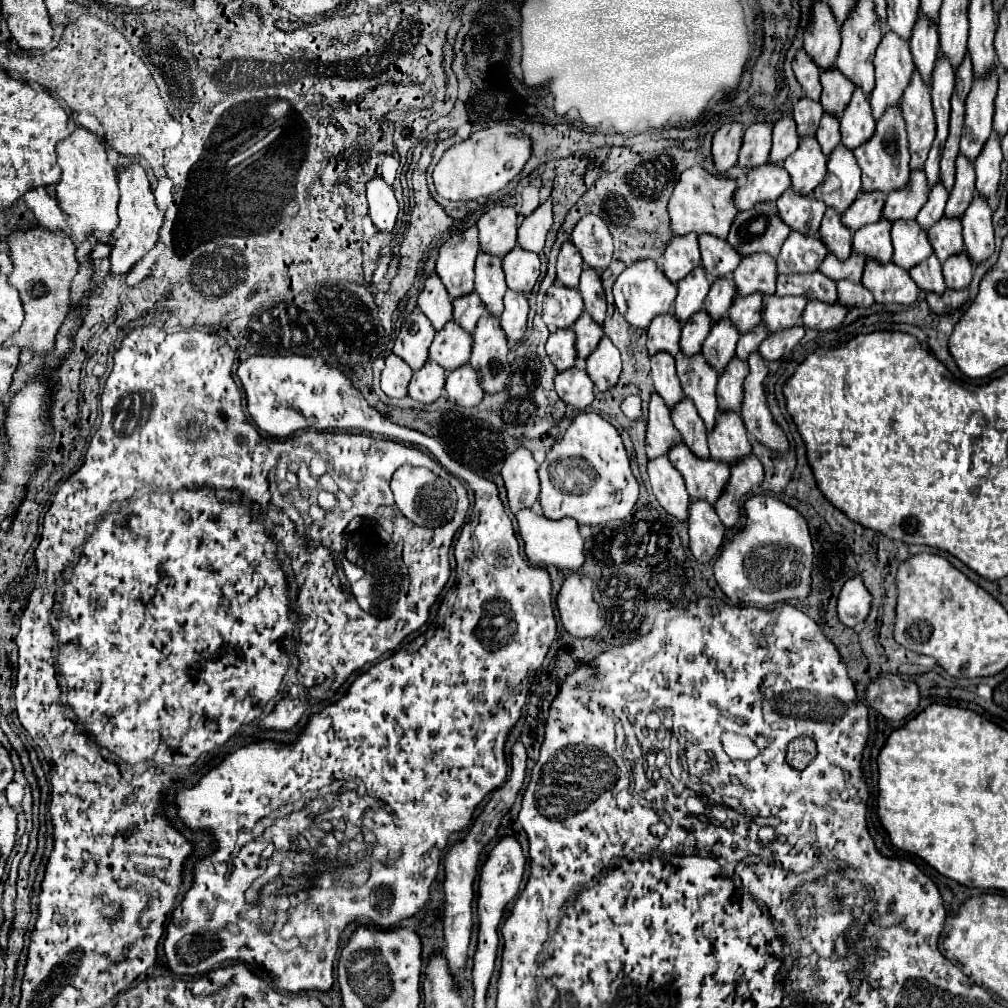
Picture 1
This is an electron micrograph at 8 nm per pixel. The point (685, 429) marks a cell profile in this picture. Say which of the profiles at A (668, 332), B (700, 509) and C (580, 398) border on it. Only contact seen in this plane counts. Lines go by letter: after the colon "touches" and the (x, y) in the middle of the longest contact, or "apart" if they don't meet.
A: apart
B: apart
C: apart

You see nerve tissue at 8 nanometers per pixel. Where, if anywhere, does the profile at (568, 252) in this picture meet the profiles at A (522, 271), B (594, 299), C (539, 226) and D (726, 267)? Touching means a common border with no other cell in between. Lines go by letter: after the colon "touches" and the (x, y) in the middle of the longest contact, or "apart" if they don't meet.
A: apart
B: touches (579, 276)
C: apart
D: apart

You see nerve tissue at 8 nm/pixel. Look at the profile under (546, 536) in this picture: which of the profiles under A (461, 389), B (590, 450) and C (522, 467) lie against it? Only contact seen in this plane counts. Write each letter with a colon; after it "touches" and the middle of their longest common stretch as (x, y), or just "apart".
A: apart
B: touches (562, 518)
C: touches (523, 508)

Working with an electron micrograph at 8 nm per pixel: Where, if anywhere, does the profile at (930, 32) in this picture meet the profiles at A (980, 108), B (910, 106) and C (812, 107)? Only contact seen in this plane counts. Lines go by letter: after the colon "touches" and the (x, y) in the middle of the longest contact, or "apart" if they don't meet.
A: apart
B: touches (921, 78)
C: apart

